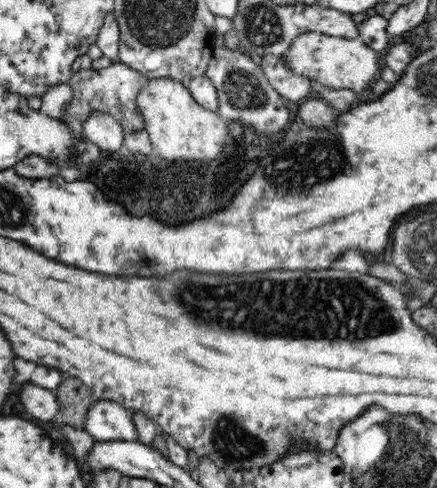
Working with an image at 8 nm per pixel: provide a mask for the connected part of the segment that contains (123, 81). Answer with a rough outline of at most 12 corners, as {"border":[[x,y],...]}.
{"border":[[126,63],[74,73],[62,122],[82,139],[96,111],[124,136],[145,128],[136,98],[150,78]]}

